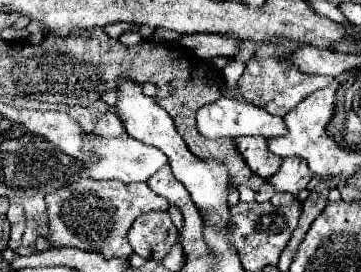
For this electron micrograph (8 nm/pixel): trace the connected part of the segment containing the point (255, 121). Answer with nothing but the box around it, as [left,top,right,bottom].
[197,98,287,138]

